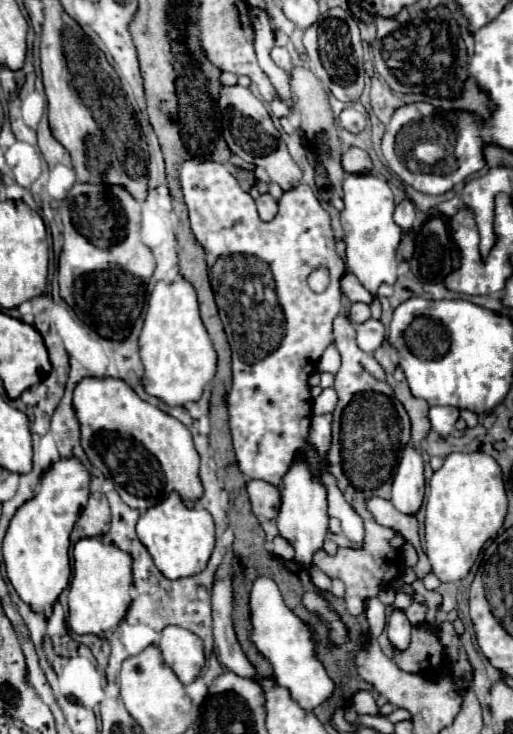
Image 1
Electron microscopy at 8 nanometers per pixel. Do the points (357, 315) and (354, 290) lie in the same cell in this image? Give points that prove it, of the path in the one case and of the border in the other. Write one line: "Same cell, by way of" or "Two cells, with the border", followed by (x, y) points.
Two cells, with the border (349, 304), (358, 302), (370, 304)

